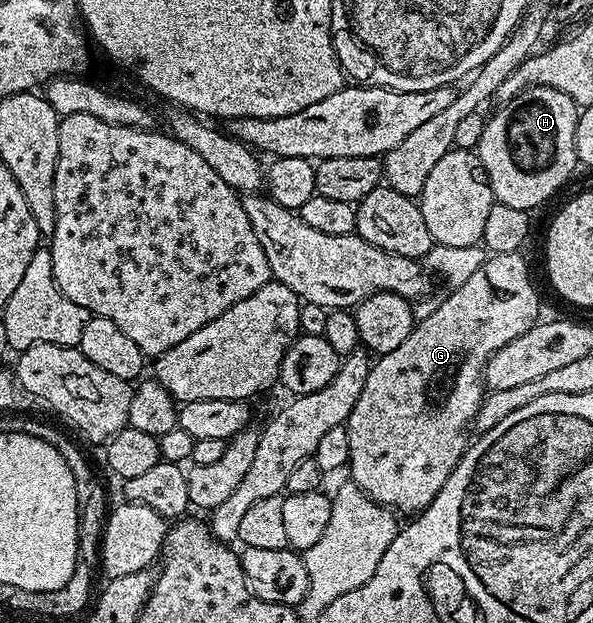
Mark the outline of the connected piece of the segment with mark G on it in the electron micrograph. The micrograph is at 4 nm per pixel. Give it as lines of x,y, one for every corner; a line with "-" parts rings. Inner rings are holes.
517,251
500,253
499,255
491,254
476,270
476,273
468,278
468,281
453,288
449,292
451,295
446,300
443,298
439,302
434,313
429,314
424,320
415,322
412,333
408,333
408,341
404,341
399,347
392,349
392,353
377,356
373,360
368,373
368,381
364,381
364,393
360,393
360,401
356,401
356,405
346,419
344,426
348,433
348,449
350,450
349,478
375,503
381,503
383,507
389,507
403,516
405,516
404,514
406,517
413,516
415,513
423,511
434,500
436,493
440,493
440,489
444,489
444,481
448,481
452,469
456,469
456,465
461,461
468,446
466,430
471,430
484,398
484,376
487,361
501,347
508,345
516,337
520,337
520,333
527,331
540,319
540,315
538,315
538,291
534,288
534,279
530,276
530,267
521,259
522,257

